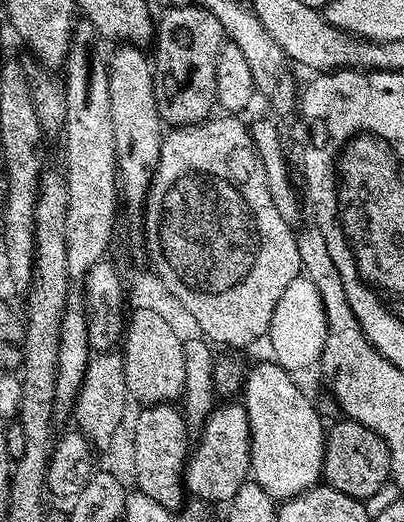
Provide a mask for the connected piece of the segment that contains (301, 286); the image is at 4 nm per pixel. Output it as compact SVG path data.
M300 274L291 282L288 282L287 289L280 296L276 307L272 312L272 319L269 323L269 330L266 335L266 342L269 342L272 350L273 361L281 365L283 369L298 374L300 370L306 370L321 361L324 341L327 338L327 318L324 315L323 299L316 288L315 283L308 279L304 274Z

